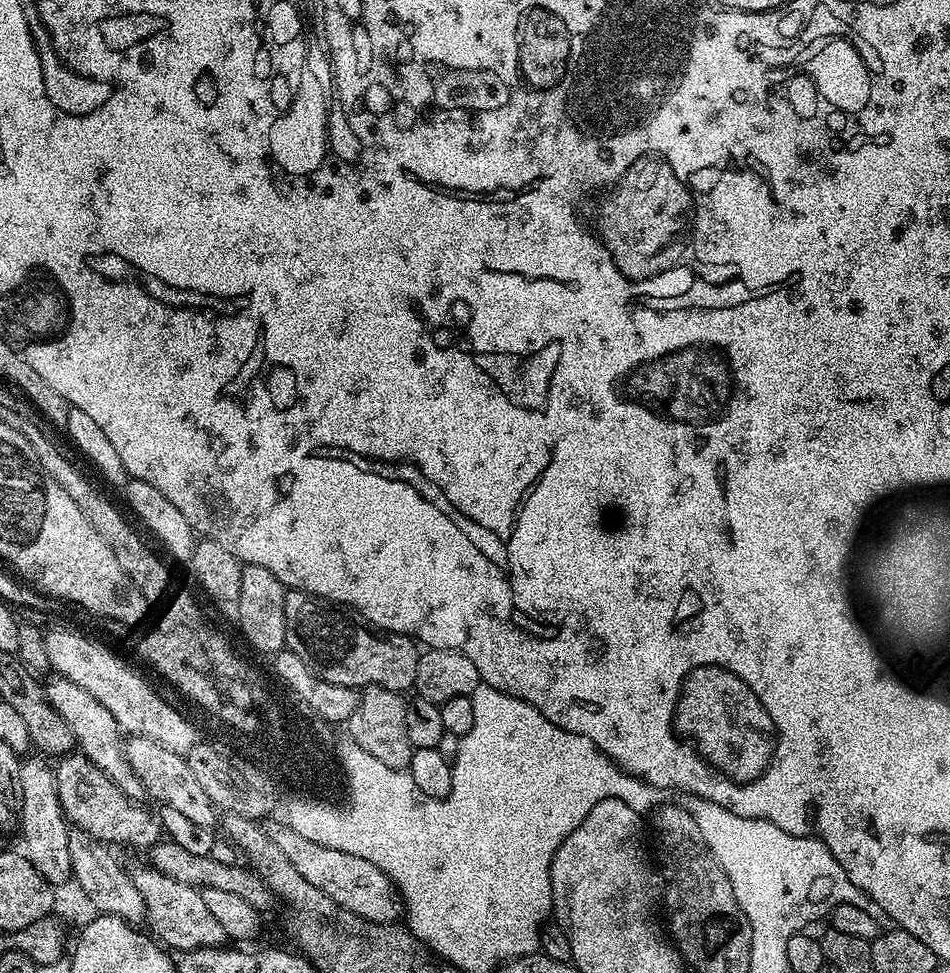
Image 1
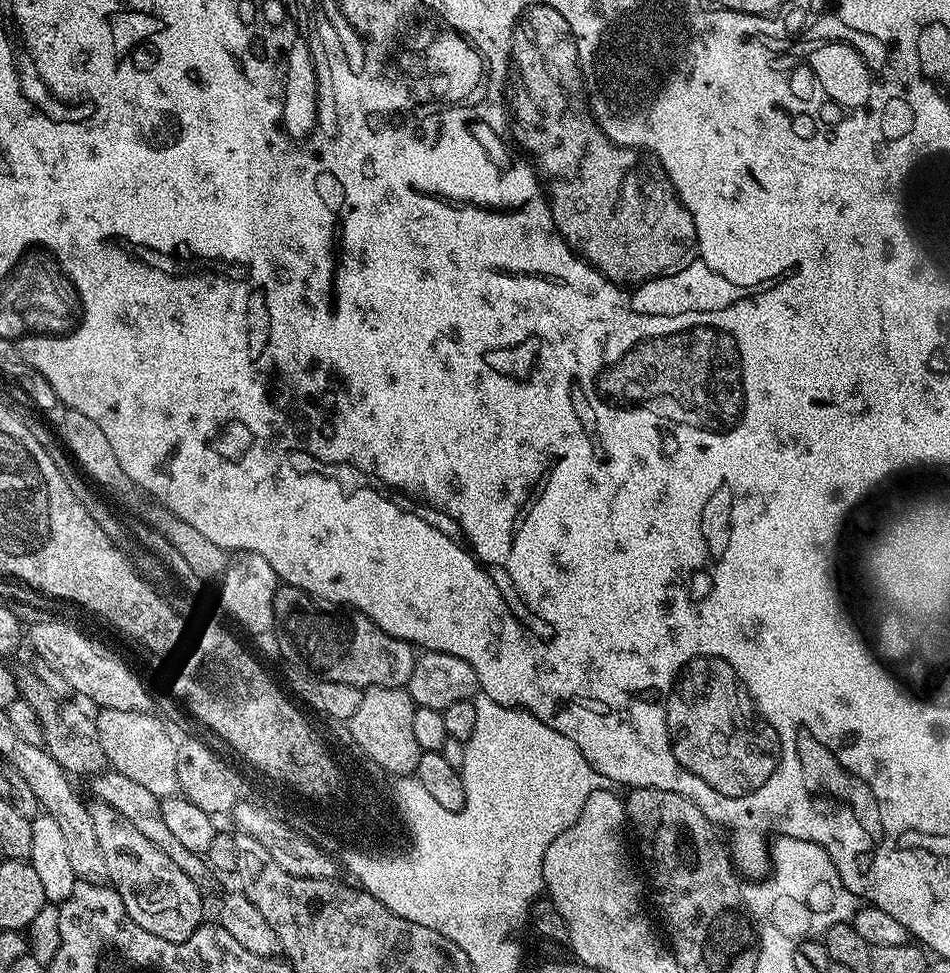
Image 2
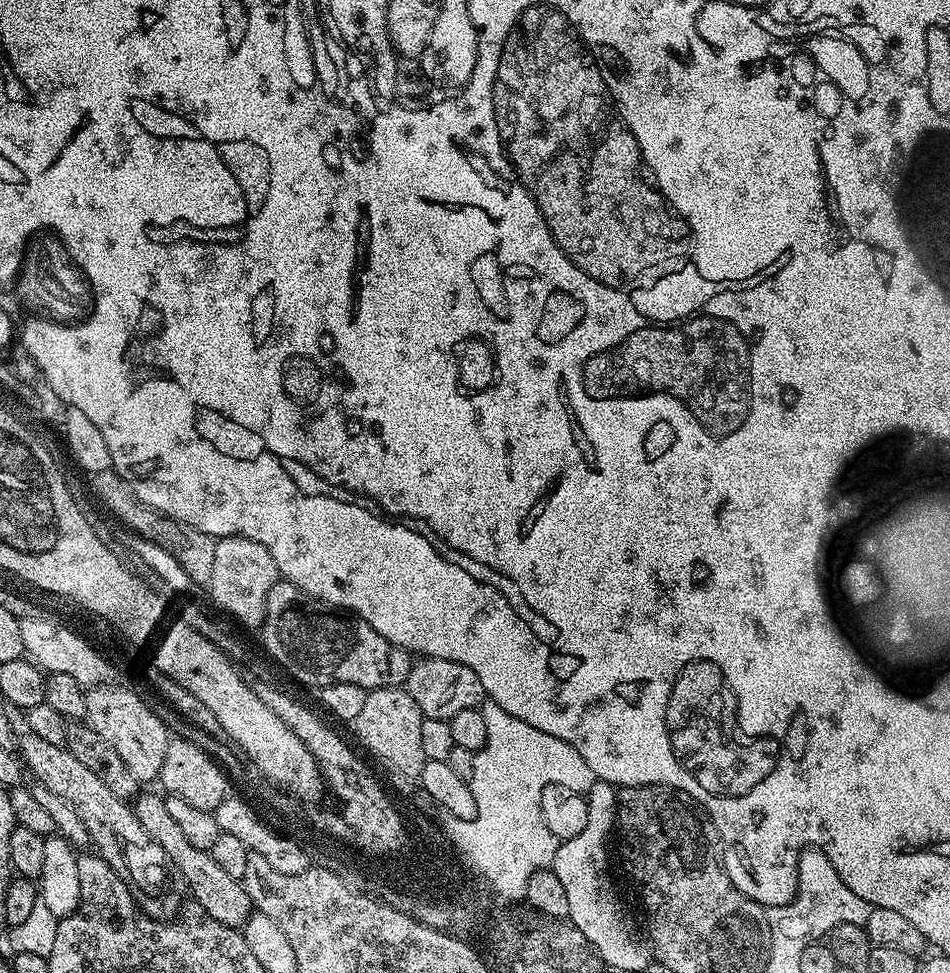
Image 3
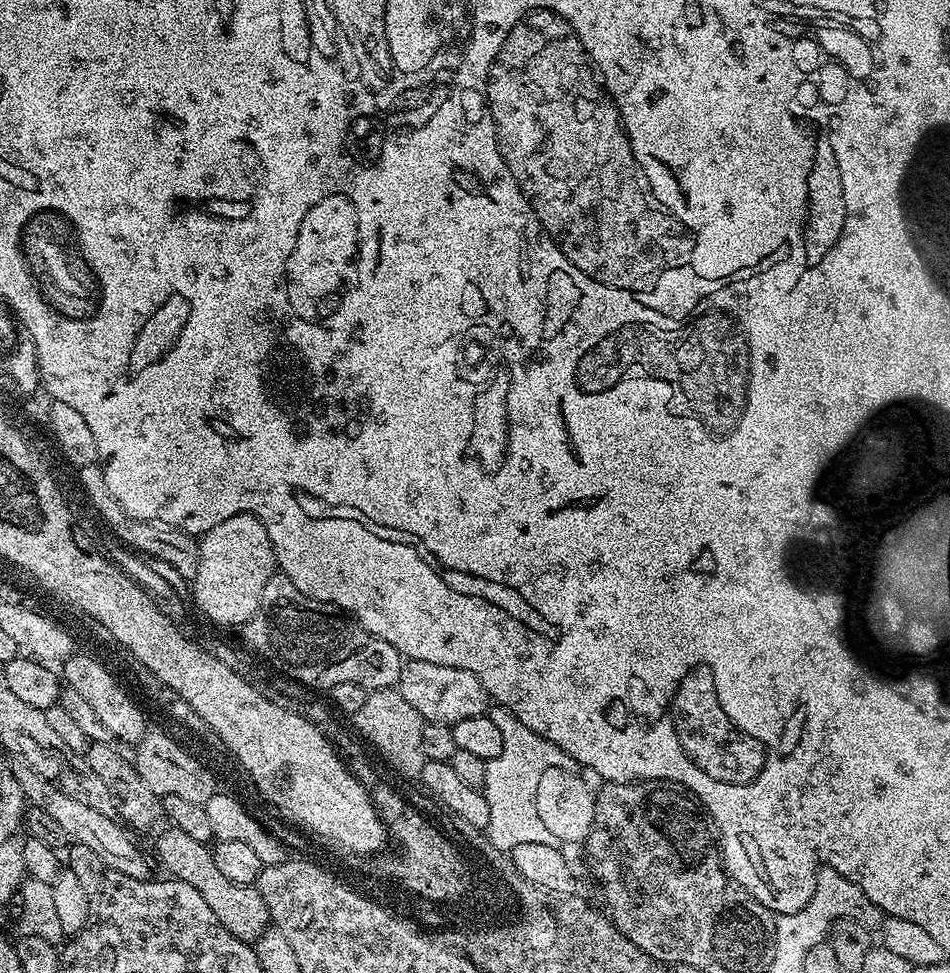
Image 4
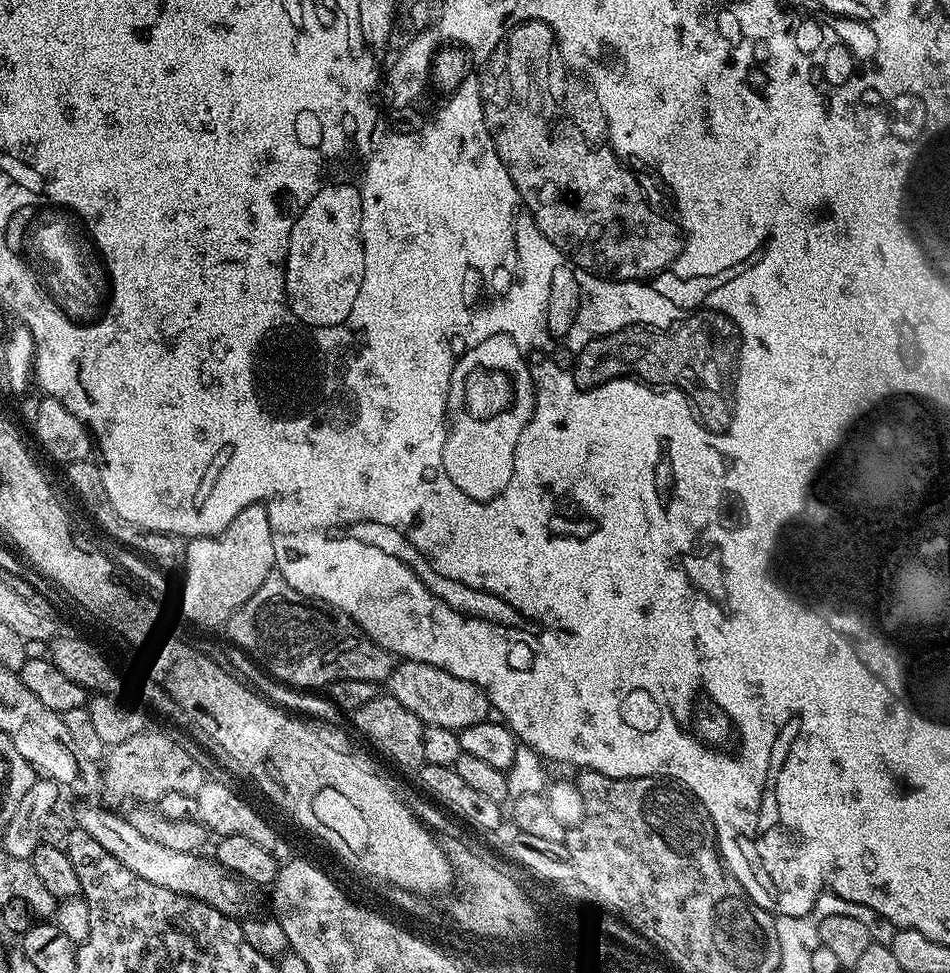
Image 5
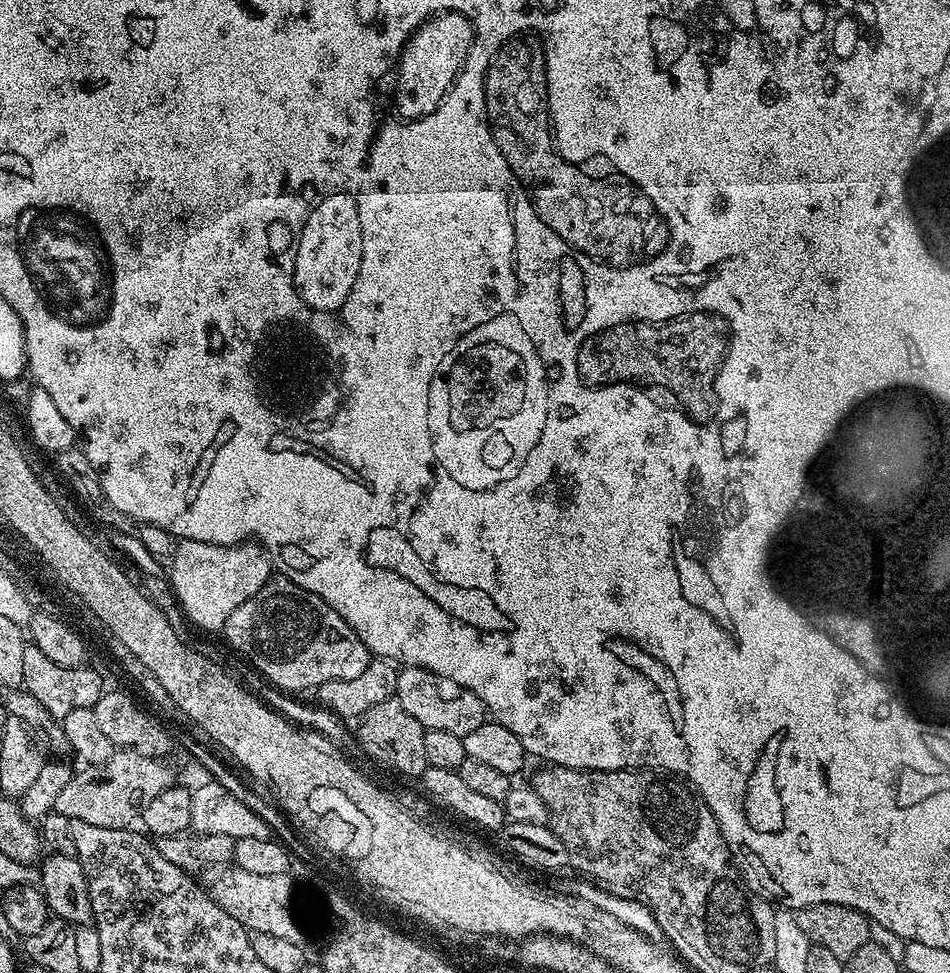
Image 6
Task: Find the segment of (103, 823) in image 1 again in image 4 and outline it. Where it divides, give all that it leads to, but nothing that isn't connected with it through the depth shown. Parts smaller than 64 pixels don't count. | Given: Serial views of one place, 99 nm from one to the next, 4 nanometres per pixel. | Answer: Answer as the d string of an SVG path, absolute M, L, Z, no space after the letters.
M168 826L165 829L156 840L156 852L160 855L165 870L168 871L165 873L171 879L194 886L194 890L198 890L198 894L206 898L206 906L214 910L214 918L218 918L218 922L222 922L222 926L226 926L226 930L230 930L234 938L255 945L256 940L262 938L262 934L270 927L266 902L262 899L259 887L230 882L230 878L224 877L218 871L218 866L214 866L212 850L208 844L189 838L177 828Z

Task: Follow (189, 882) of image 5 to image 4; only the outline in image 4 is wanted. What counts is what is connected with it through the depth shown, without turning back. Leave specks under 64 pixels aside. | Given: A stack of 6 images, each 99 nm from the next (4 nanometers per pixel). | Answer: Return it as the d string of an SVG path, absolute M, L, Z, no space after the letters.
M20 762L17 765L14 771L24 791L25 801L33 808L46 810L46 814L51 814L60 823L62 830L66 830L69 841L82 846L90 846L90 850L94 850L94 854L98 854L98 858L102 858L108 867L130 878L149 879L148 860L144 857L143 850L131 840L133 837L125 825L117 822L112 816L98 814L98 810L78 802L78 798L70 798L70 794L66 794L58 785L51 784L46 778L42 778L27 764Z

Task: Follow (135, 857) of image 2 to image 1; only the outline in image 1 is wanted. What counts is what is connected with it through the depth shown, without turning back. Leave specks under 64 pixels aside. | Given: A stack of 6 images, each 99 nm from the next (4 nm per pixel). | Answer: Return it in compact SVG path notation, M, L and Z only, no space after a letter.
M151 866L133 871L131 877L134 886L138 886L142 893L142 900L146 902L146 920L149 925L152 923L151 935L161 945L176 952L189 952L195 948L219 948L228 940L226 930L222 930L221 924L206 907L201 889L176 882L174 878L167 877Z

